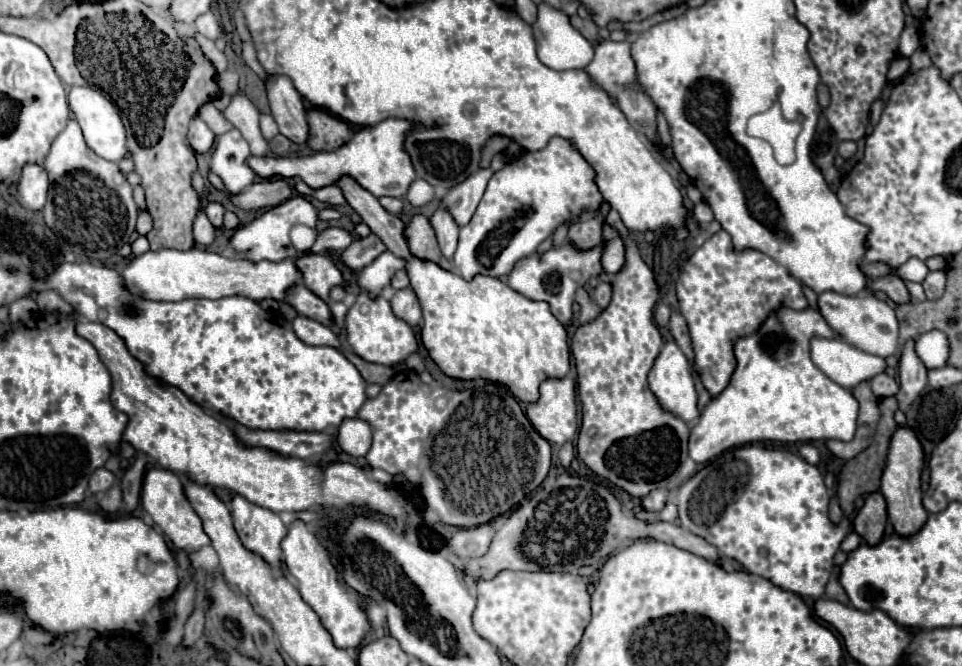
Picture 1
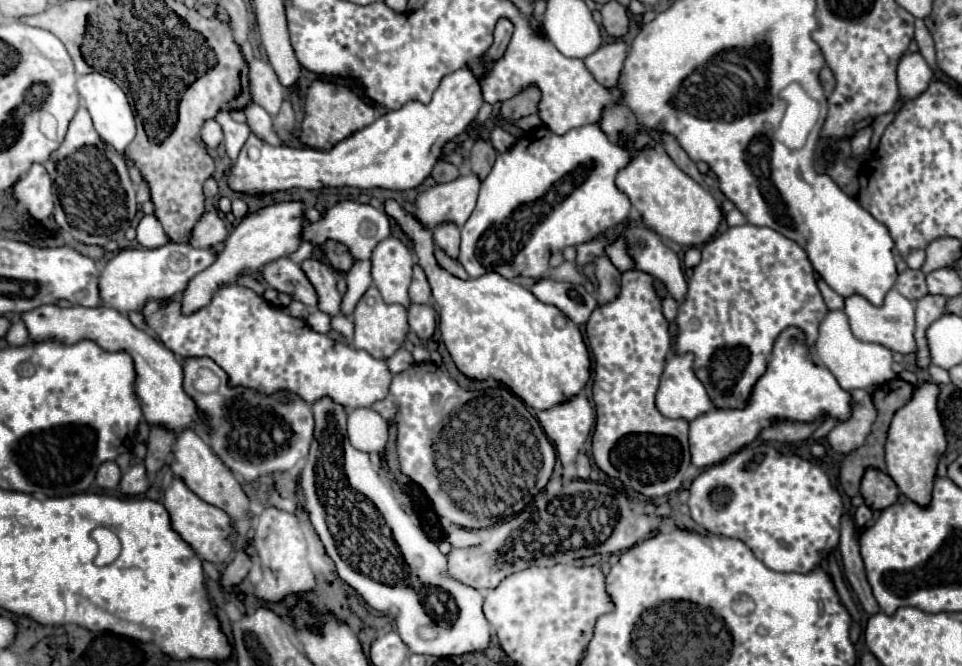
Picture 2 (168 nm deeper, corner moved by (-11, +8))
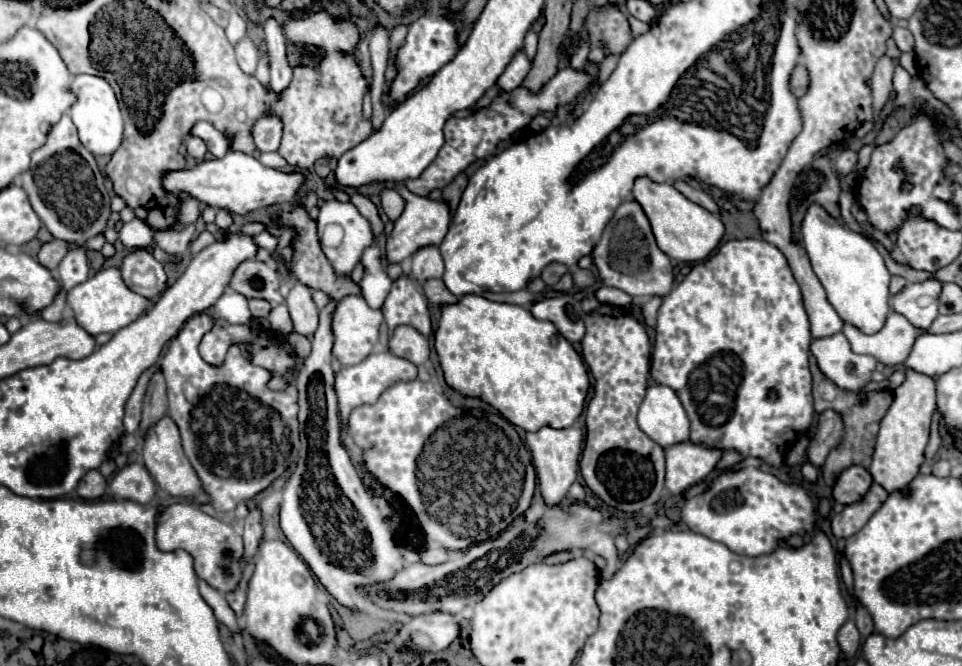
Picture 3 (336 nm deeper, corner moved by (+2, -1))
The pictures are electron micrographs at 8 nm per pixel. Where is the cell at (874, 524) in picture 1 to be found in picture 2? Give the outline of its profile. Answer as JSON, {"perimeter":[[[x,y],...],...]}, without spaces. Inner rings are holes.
{"perimeter":[[[867,469],[861,479],[859,491],[865,499],[865,505],[871,509],[885,509],[885,507],[897,503],[897,499],[899,499],[897,485],[881,469]]]}

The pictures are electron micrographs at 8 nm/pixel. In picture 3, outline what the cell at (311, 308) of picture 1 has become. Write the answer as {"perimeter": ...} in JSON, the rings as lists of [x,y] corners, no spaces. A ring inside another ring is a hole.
{"perimeter":[[[252,260],[252,262],[242,262],[236,268],[230,288],[246,296],[248,300],[262,298],[272,304],[282,304],[284,298],[280,294],[278,282],[280,282],[280,276],[274,268],[270,268],[260,260]]]}

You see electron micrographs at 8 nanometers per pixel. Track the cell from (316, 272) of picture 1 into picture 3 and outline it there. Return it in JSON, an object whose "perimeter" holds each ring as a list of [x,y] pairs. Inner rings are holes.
{"perimeter":[[[294,282],[286,296],[286,304],[294,322],[294,332],[310,336],[318,328],[318,308],[312,300],[312,290],[302,282]]]}

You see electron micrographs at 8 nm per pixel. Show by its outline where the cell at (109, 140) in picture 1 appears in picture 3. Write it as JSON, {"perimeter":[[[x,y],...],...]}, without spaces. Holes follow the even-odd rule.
{"perimeter":[[[80,74],[74,78],[70,90],[76,94],[76,102],[70,108],[70,118],[78,128],[80,142],[96,156],[110,156],[122,142],[122,114],[118,108],[118,100],[110,84],[100,76]]]}

